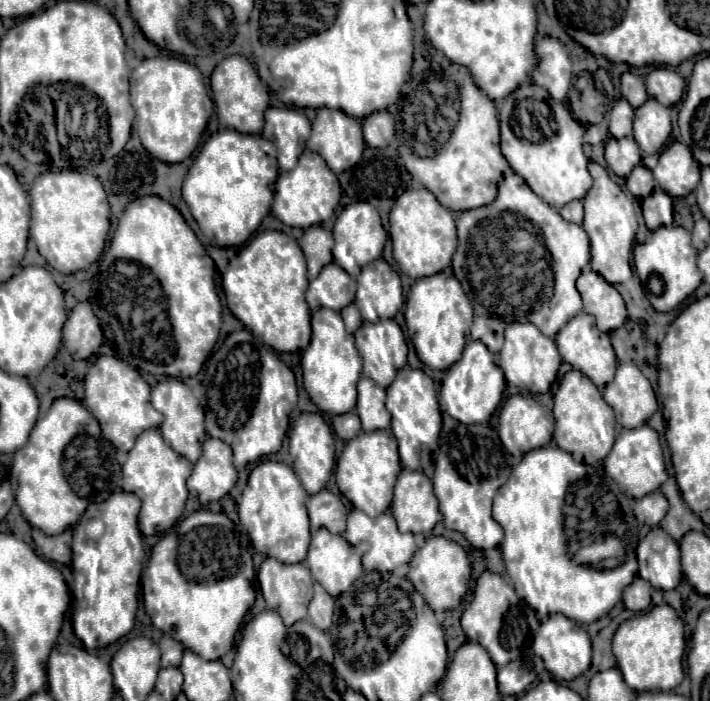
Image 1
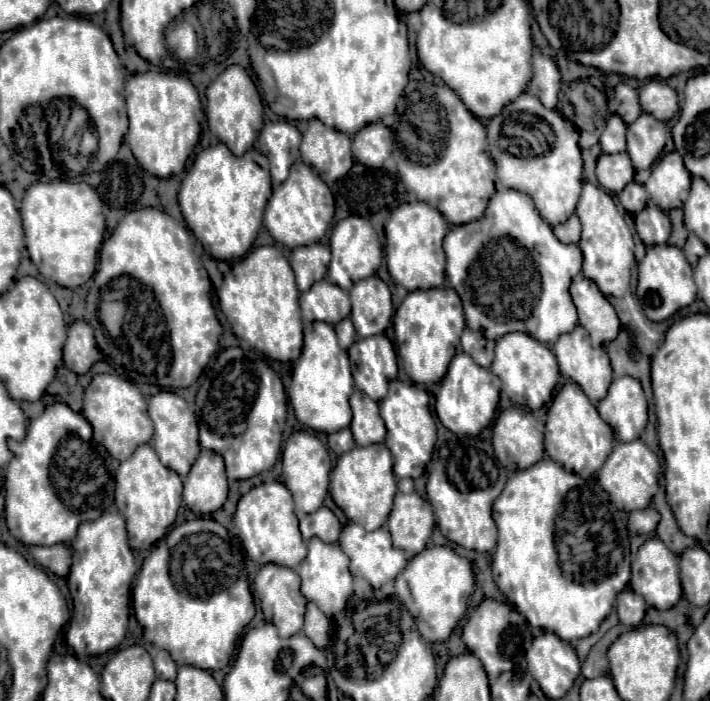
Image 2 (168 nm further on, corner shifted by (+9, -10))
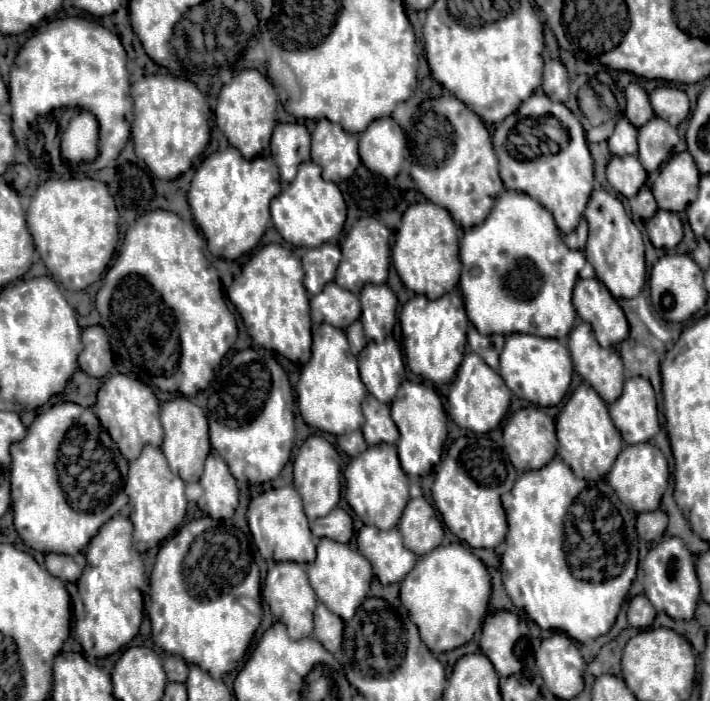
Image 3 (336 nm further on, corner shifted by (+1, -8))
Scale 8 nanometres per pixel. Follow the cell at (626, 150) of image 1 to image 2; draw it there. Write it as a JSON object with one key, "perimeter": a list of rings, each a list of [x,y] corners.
{"perimeter":[[[627,152],[601,154],[597,160],[597,180],[609,192],[619,194],[633,180],[633,174],[635,170]]]}

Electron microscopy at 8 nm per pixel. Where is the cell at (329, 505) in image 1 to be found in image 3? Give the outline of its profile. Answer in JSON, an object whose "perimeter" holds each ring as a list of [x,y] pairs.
{"perimeter":[[[335,508],[331,514],[311,522],[311,532],[319,538],[331,538],[345,544],[353,536],[353,520],[343,508]]]}

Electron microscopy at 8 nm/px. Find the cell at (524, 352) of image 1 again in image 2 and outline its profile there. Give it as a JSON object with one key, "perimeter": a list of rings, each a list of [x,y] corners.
{"perimeter":[[[511,332],[497,338],[491,372],[499,376],[501,391],[511,398],[511,402],[527,406],[531,410],[541,408],[553,398],[553,390],[559,380],[559,368],[553,352],[525,332]]]}

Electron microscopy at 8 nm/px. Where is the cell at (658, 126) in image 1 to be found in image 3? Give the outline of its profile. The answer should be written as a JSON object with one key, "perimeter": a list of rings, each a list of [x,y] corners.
{"perimeter":[[[651,118],[645,126],[639,128],[639,160],[643,162],[647,172],[657,170],[665,158],[671,154],[671,150],[677,146],[679,134],[677,128],[669,122],[663,122],[663,118]]]}

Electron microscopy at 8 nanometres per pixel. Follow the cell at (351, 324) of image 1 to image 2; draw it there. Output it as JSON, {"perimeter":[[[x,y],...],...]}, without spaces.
{"perimeter":[[[347,318],[347,320],[341,320],[337,326],[335,326],[335,332],[337,332],[337,338],[339,338],[339,346],[343,350],[347,350],[353,340],[355,340],[355,330],[353,330],[353,322]]]}

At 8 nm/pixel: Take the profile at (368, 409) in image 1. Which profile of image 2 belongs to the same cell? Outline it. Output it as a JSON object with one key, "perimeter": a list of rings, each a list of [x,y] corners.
{"perimeter":[[[355,390],[351,394],[351,410],[353,410],[353,420],[351,420],[351,432],[357,442],[357,446],[367,446],[367,444],[377,444],[385,440],[387,430],[383,428],[383,420],[379,416],[379,406],[375,400],[371,400],[367,394]]]}

